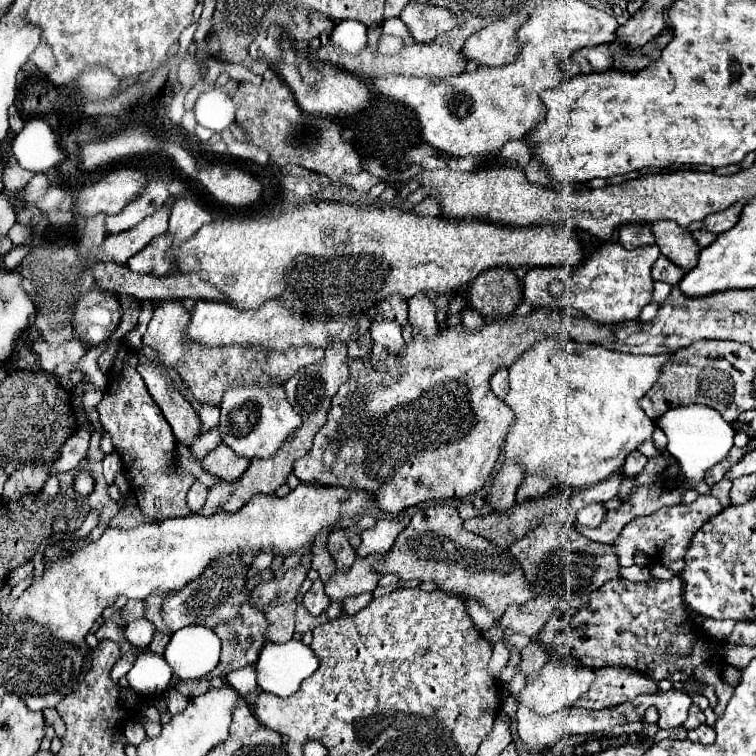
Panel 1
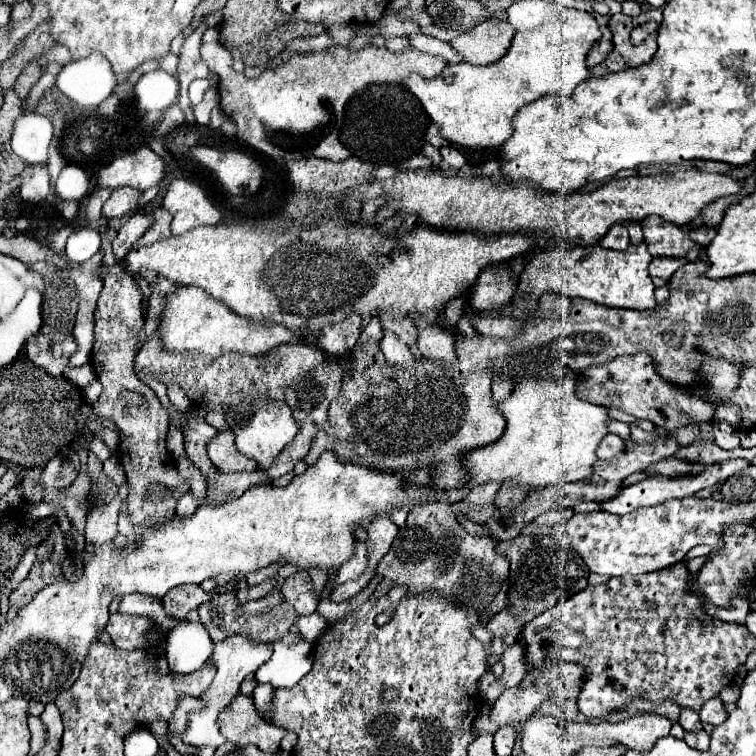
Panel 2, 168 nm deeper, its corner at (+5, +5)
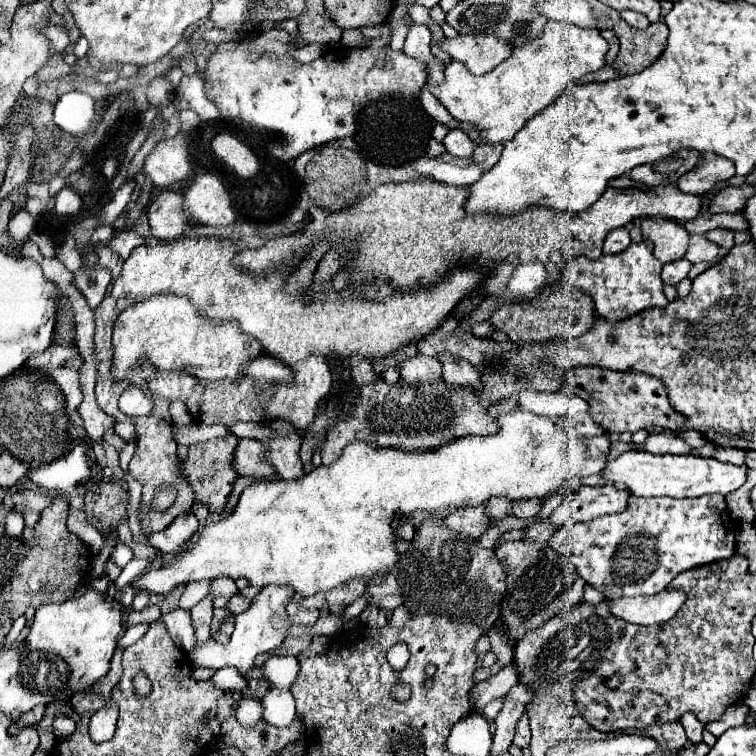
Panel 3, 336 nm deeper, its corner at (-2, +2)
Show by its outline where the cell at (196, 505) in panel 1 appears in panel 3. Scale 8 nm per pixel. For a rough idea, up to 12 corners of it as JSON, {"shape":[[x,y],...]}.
{"shape":[[192,511],[164,531],[150,533],[152,547],[180,555],[198,529]]}

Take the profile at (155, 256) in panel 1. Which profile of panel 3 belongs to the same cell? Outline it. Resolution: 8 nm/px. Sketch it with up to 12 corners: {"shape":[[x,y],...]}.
{"shape":[[162,191],[148,209],[150,229],[174,239],[186,229],[182,193]]}

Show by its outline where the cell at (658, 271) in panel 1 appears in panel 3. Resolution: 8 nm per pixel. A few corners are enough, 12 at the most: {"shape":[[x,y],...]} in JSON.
{"shape":[[688,259],[662,267],[662,281],[676,285],[688,277]]}

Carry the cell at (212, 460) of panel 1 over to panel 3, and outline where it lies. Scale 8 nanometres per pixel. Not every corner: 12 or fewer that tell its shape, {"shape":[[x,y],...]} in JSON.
{"shape":[[240,439],[234,453],[238,475],[268,479],[276,471],[256,439]]}

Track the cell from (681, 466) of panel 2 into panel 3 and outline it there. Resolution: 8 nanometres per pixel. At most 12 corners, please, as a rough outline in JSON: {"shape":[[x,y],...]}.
{"shape":[[624,451],[600,473],[636,497],[726,497],[744,465]]}

